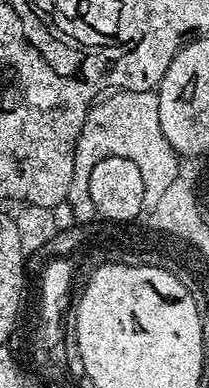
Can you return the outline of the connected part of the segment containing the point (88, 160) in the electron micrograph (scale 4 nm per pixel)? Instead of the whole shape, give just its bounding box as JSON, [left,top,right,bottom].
[65,91,181,223]

